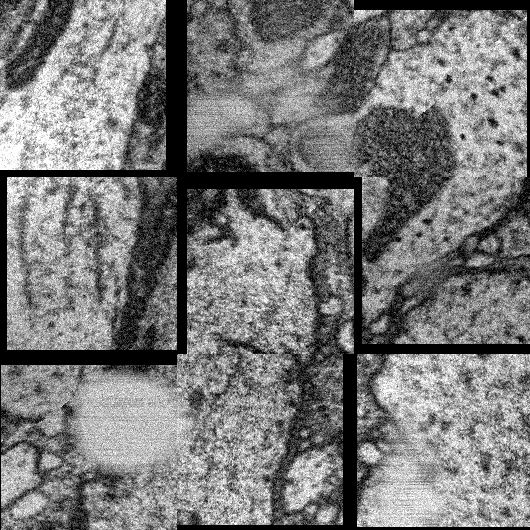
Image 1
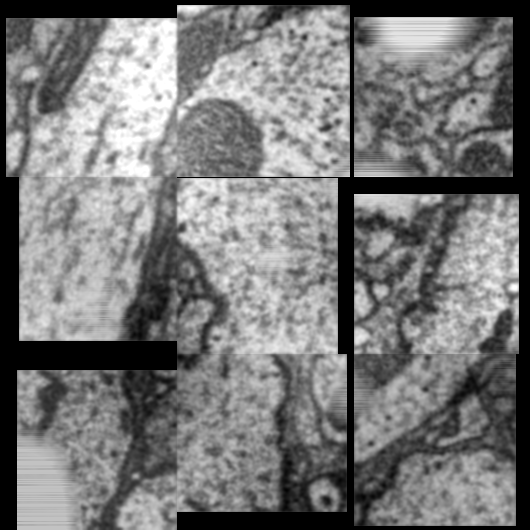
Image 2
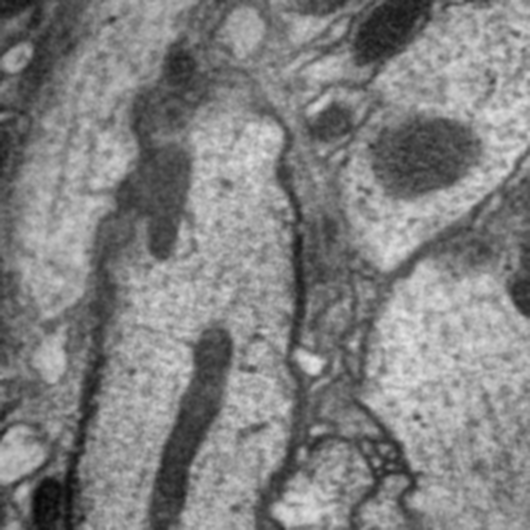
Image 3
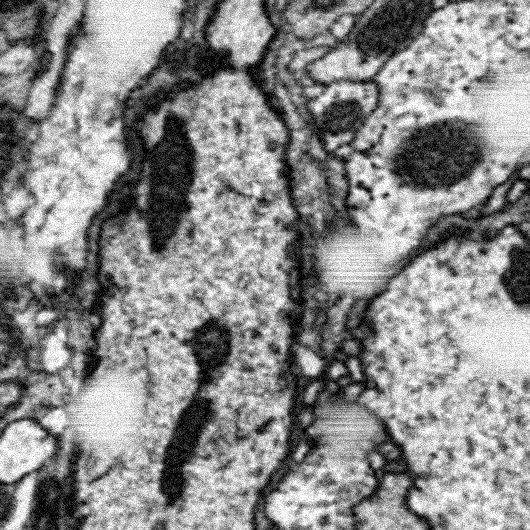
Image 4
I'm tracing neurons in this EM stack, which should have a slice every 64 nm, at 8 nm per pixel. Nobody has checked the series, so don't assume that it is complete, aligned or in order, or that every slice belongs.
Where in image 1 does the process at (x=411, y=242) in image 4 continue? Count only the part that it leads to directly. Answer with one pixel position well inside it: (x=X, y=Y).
(x=445, y=143)

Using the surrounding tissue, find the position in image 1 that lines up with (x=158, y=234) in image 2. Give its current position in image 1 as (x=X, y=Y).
(x=134, y=256)

